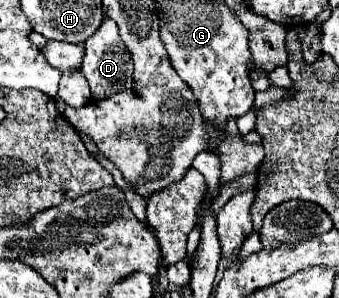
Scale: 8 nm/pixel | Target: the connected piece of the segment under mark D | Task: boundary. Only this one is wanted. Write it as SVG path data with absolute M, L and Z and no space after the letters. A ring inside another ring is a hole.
M103 19L103 21L105 23L83 45L85 47L85 57L83 57L81 73L85 75L95 101L107 99L109 95L115 95L119 91L127 91L127 89L133 87L133 59L131 59L131 53L123 45L123 41L117 33L115 21L113 19Z

